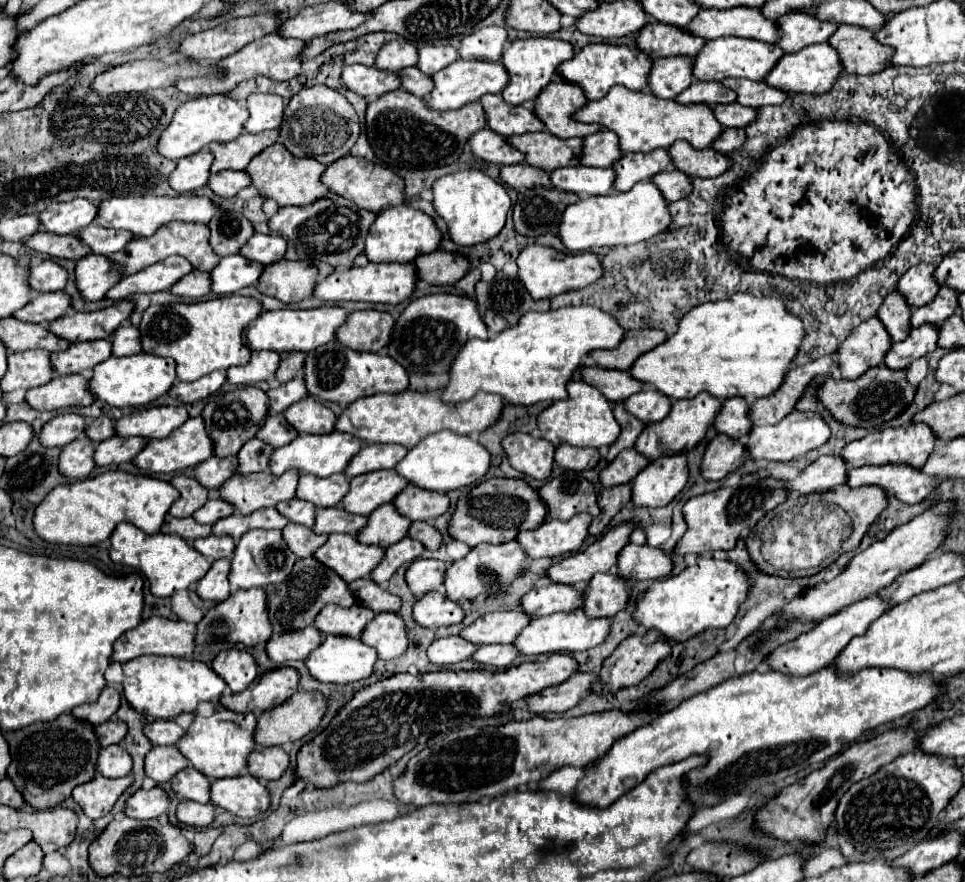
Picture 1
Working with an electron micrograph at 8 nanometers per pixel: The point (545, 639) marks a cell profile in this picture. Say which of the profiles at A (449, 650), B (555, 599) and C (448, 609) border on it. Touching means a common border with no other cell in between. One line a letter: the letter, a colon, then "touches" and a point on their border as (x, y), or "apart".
A: apart
B: touches (555, 613)
C: apart

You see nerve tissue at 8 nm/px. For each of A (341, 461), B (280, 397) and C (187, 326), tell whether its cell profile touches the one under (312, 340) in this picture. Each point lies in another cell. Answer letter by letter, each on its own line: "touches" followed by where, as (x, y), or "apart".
A: apart
B: apart
C: touches (245, 327)

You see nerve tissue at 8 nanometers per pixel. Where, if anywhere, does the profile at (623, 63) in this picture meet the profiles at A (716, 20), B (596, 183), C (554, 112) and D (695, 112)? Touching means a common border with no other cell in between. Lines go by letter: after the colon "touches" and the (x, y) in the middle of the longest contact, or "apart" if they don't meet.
A: apart
B: apart
C: touches (576, 85)
D: touches (621, 86)

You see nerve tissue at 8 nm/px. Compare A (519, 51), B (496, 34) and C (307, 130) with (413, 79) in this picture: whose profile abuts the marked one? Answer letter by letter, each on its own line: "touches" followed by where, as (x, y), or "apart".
A: apart
B: apart
C: apart

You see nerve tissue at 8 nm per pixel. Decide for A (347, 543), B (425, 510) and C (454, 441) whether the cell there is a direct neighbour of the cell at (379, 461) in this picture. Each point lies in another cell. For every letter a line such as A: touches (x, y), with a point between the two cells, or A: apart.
A: apart
B: apart
C: touches (401, 458)

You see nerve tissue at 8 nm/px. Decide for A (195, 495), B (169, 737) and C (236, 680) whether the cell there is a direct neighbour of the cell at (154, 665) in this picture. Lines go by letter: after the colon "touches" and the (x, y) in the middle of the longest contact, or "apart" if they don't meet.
A: apart
B: touches (161, 719)
C: touches (219, 676)

